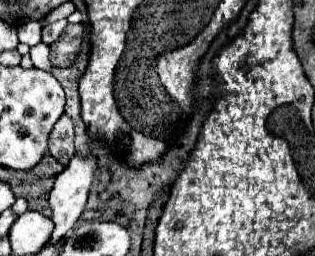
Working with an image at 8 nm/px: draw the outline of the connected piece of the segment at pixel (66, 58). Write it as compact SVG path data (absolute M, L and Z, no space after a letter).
M68 23L59 40L51 46L51 64L57 68L69 68L77 60L85 32L84 25Z

